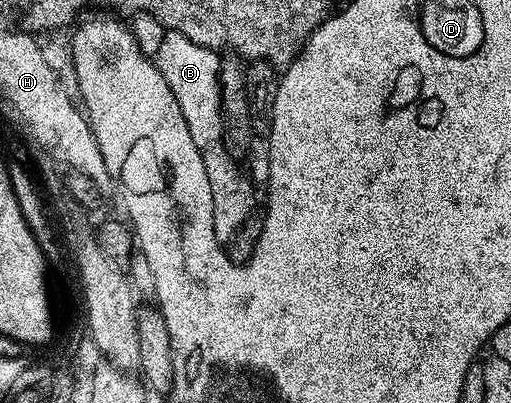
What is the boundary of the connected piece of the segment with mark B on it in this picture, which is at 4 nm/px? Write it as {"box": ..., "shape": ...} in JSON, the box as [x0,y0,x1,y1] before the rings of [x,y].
{"box":[156,31,224,149],"shape":[[[167,31],[164,41],[160,41],[160,49],[156,62],[164,81],[168,81],[168,89],[180,103],[180,113],[184,113],[184,122],[188,125],[188,133],[192,133],[192,141],[203,149],[221,144],[224,139],[224,120],[222,117],[222,87],[218,83],[220,70],[219,52],[208,49],[204,45],[196,45],[179,31]]]}

